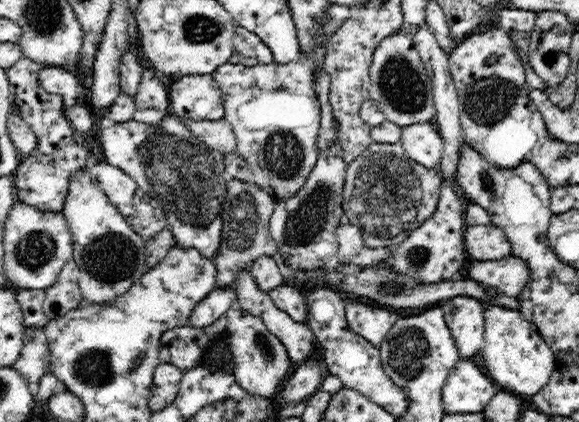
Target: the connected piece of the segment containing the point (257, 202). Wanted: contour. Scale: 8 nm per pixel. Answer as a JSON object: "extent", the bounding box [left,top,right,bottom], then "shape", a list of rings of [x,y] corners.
{"extent":[212,178,278,287],"shape":[[[234,178],[227,179],[227,196],[222,216],[222,235],[220,247],[212,257],[216,266],[216,287],[234,284],[238,271],[242,267],[251,267],[252,263],[267,255],[274,257],[278,246],[269,232],[269,219],[273,214],[275,201],[268,192],[255,183],[244,183]]]}

